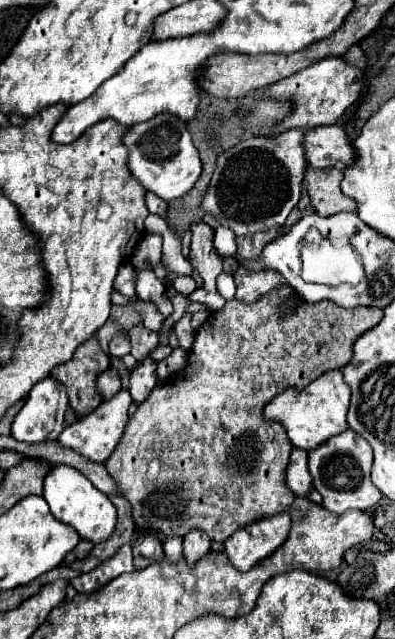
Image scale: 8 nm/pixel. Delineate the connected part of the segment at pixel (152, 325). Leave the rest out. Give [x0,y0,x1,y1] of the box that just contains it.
[131,300,165,336]

